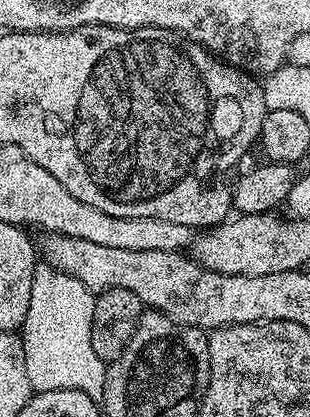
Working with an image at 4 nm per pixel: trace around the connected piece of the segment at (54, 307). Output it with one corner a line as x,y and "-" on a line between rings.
44,261
38,262
35,273
32,275
31,300
28,303
27,315
19,330
19,336
24,345
24,366
32,392
69,388
83,391
96,401
101,399
107,365
92,350
91,322
94,319
95,301
96,294
83,287
79,279
65,272
59,272

